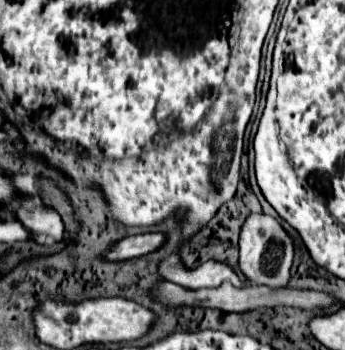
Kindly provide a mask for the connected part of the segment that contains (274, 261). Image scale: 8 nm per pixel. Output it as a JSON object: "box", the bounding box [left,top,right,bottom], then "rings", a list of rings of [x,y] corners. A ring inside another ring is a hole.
{"box":[238,213,294,289],"rings":[[[264,213],[250,215],[246,219],[246,223],[242,227],[242,233],[240,233],[240,261],[238,261],[238,267],[252,285],[266,285],[266,287],[272,287],[272,289],[286,287],[288,281],[290,281],[292,257],[294,257],[292,239],[276,219],[272,219],[270,215],[264,215]]]}

